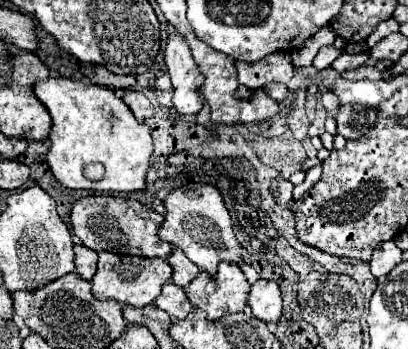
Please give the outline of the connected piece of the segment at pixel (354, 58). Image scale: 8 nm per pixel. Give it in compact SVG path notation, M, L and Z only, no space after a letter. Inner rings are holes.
M344 53L344 55L340 55L340 57L332 63L332 67L334 67L338 73L342 73L342 71L348 71L348 69L360 67L366 59L368 59L366 53L358 53L358 55L348 55L348 53Z

